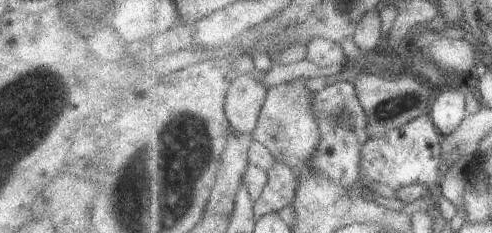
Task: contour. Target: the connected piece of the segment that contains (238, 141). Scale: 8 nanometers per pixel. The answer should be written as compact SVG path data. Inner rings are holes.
M233 131L233 137L229 139L229 147L223 153L221 169L217 175L217 185L213 189L211 201L206 211L207 216L231 215L236 209L237 197L243 185L243 179L250 162L247 157L254 141L251 133L239 133Z

